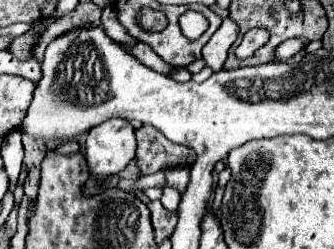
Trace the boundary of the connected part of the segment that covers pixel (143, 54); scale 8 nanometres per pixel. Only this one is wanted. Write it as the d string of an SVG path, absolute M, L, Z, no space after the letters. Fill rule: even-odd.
M137 42L133 48L127 48L127 44L121 44L125 50L129 50L131 56L135 56L137 60L141 60L141 64L145 64L147 68L151 70L157 70L159 74L165 74L165 76L171 76L171 70L173 66L169 66L167 62L163 62L147 44L143 42Z

